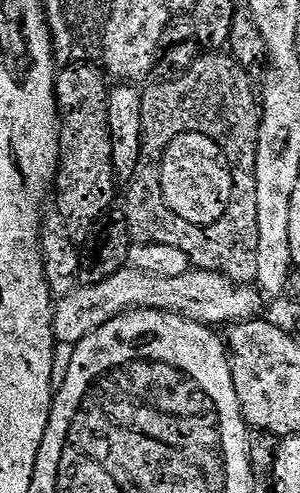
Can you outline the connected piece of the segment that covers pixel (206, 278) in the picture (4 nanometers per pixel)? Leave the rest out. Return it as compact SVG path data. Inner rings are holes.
M125 268L98 284L93 286L81 285L61 297L55 303L52 311L52 331L56 334L57 342L77 343L86 336L90 336L90 332L102 328L102 324L114 320L128 310L171 310L172 313L182 314L193 322L202 322L213 328L220 328L220 325L223 327L225 324L255 319L259 315L256 313L260 310L260 298L262 299L261 291L255 285L234 283L225 274L216 274L212 270L189 268L182 276L167 278L166 276L147 274L141 270Z

